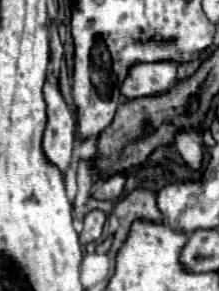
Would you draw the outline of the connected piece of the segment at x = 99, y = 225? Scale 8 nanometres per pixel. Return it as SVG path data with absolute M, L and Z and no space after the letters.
M91 210L91 212L83 218L85 228L83 228L83 232L79 234L81 244L89 244L89 242L97 240L97 238L101 236L101 232L103 232L103 224L105 224L105 220L107 220L105 212L101 212L101 210Z

